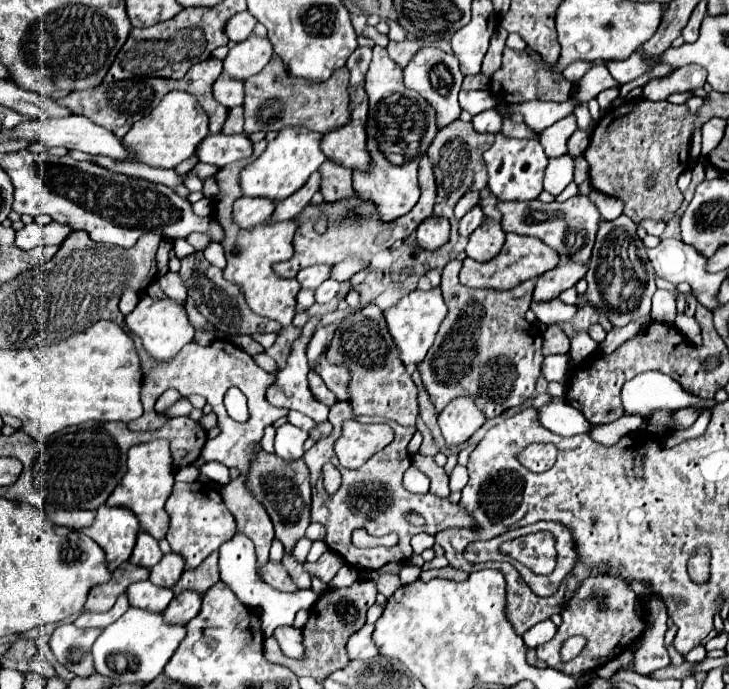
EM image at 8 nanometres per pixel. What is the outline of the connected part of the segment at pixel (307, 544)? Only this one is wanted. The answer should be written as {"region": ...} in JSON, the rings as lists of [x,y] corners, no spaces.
{"region":[[[301,537],[301,539],[295,543],[295,547],[291,549],[291,555],[293,555],[299,563],[305,563],[309,549],[311,549],[311,541],[309,541],[307,537]]]}

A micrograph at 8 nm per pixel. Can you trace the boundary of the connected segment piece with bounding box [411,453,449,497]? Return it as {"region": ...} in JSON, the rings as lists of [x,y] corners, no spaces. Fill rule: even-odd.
{"region":[[[421,453],[413,455],[411,465],[419,471],[423,471],[429,479],[431,479],[431,493],[439,495],[439,497],[449,497],[449,477],[445,475],[443,467],[439,467],[433,457],[425,457]]]}

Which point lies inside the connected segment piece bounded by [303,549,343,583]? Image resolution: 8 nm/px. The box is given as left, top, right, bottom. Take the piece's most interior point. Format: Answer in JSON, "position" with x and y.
{"position":[326,567]}

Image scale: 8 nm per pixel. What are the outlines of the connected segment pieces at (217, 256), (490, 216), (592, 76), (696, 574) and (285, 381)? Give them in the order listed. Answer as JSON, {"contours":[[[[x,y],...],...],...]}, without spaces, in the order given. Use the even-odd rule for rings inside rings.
{"contours":[[[[209,243],[209,245],[203,249],[203,255],[205,255],[205,259],[207,259],[211,265],[215,265],[215,267],[219,267],[219,269],[225,269],[227,259],[225,259],[225,251],[223,251],[223,247],[221,247],[219,243]]],[[[491,193],[485,195],[481,205],[487,213],[487,221],[483,225],[479,225],[469,235],[465,253],[467,253],[467,257],[471,257],[475,261],[489,261],[501,251],[503,241],[505,241],[505,233],[499,225],[501,217],[499,217],[499,211],[495,209],[495,197]]],[[[599,63],[583,75],[583,81],[577,83],[575,99],[581,99],[583,103],[587,103],[589,99],[597,97],[601,91],[605,91],[609,87],[621,87],[621,85],[611,77],[609,69],[603,63]]],[[[701,547],[699,553],[689,561],[689,575],[697,583],[707,581],[707,577],[709,577],[709,551],[705,547]]],[[[320,316],[311,317],[302,328],[302,335],[293,343],[293,349],[291,349],[291,355],[287,359],[287,369],[279,371],[277,377],[275,377],[275,383],[267,389],[267,401],[271,401],[273,407],[285,407],[285,409],[297,409],[305,415],[309,415],[313,421],[317,423],[323,423],[327,421],[327,413],[329,413],[329,407],[323,407],[319,401],[315,401],[315,397],[311,395],[309,391],[309,383],[307,383],[307,357],[305,357],[305,347],[311,340],[314,332],[316,331],[319,323]]]]}

